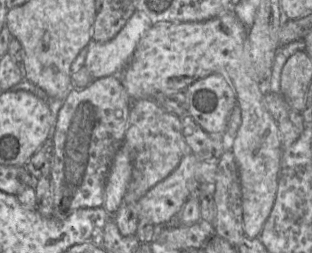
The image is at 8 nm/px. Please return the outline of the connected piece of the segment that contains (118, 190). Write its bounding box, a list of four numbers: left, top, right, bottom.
[104,145,132,215]

